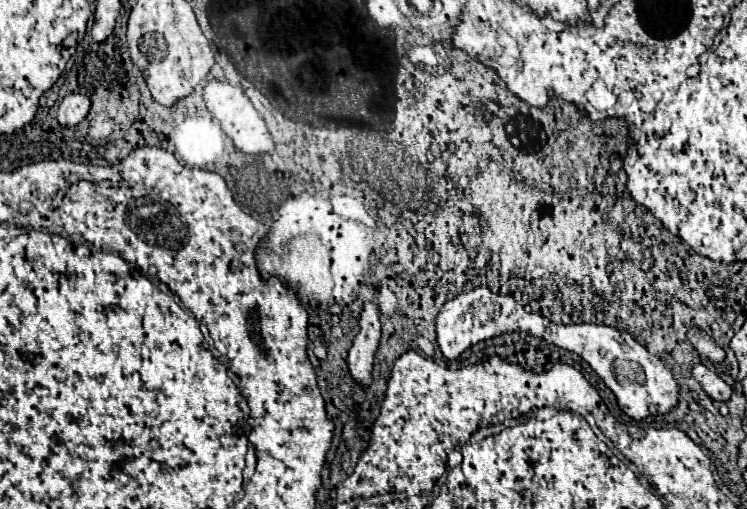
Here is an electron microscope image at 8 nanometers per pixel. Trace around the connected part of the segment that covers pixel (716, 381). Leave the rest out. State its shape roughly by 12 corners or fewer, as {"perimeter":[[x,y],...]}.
{"perimeter":[[693,366],[693,378],[713,400],[727,402],[731,388],[707,366]]}

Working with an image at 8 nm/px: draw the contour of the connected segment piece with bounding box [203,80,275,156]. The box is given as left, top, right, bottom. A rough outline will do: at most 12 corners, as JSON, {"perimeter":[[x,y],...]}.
{"perimeter":[[209,80],[209,112],[239,152],[261,156],[275,142],[239,86]]}

